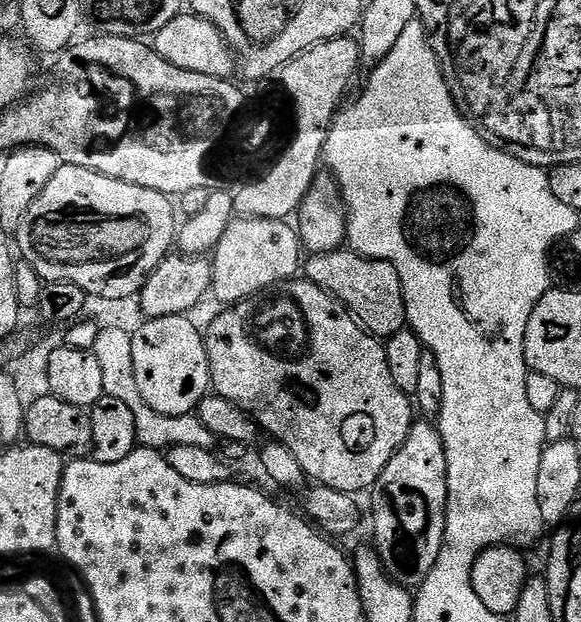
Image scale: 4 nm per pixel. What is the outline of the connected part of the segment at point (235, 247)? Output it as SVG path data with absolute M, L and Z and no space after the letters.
M247 217L232 220L221 242L217 242L210 257L212 282L210 291L225 306L239 304L272 288L282 280L292 279L300 271L301 245L299 233L286 219Z

